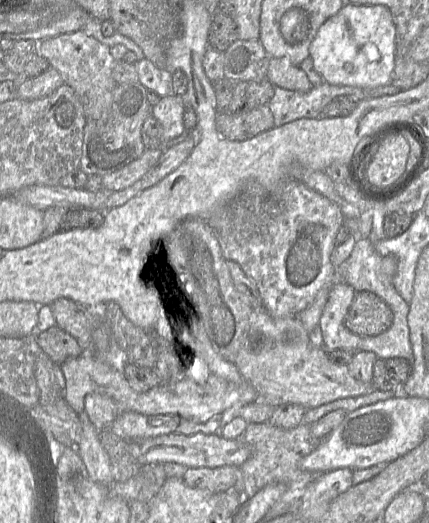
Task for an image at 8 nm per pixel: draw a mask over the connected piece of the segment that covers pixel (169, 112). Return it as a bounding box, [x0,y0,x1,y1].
[151,94,185,145]

